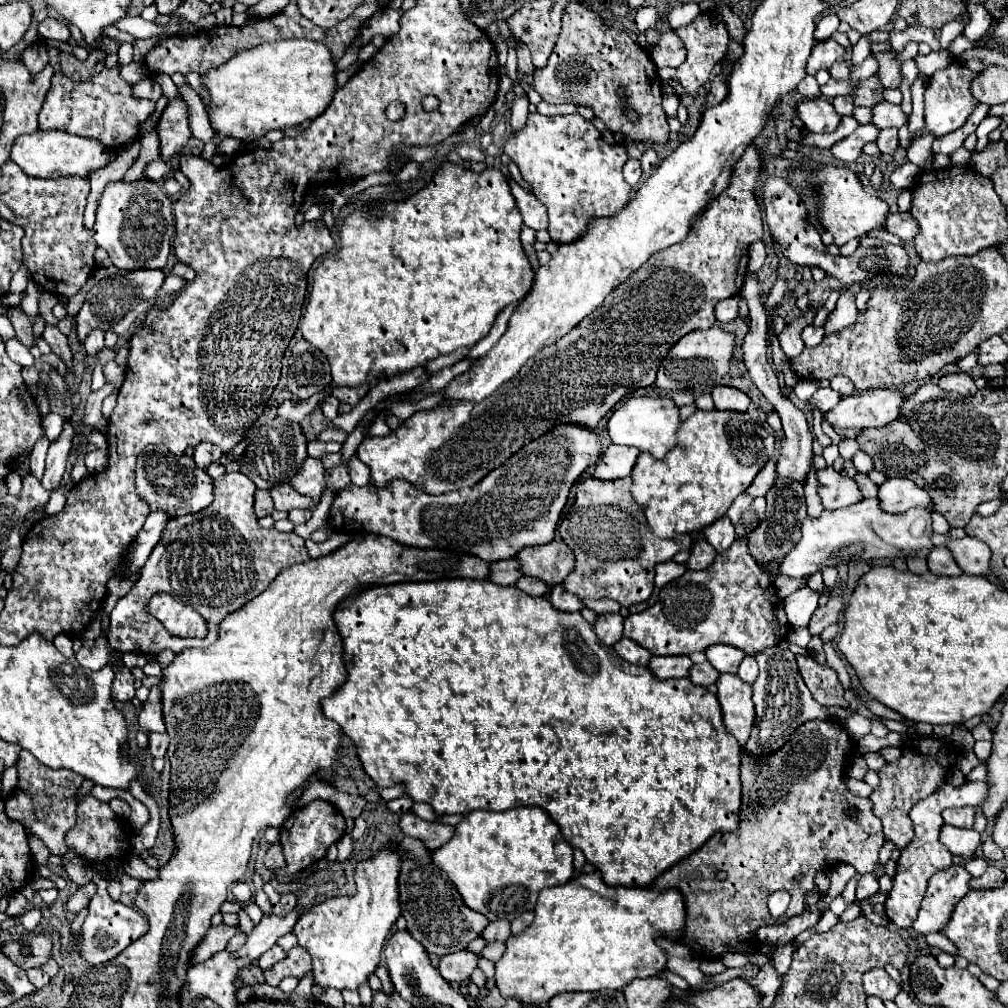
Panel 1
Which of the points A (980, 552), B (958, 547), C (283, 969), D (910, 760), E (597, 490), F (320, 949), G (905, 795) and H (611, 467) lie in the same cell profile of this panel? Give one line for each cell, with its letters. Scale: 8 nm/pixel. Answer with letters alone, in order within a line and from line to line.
A B
C
D G
E
F
H

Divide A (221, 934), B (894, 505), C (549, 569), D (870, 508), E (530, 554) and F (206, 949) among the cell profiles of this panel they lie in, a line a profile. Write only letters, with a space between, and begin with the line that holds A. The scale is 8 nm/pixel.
A F
B
C E
D

